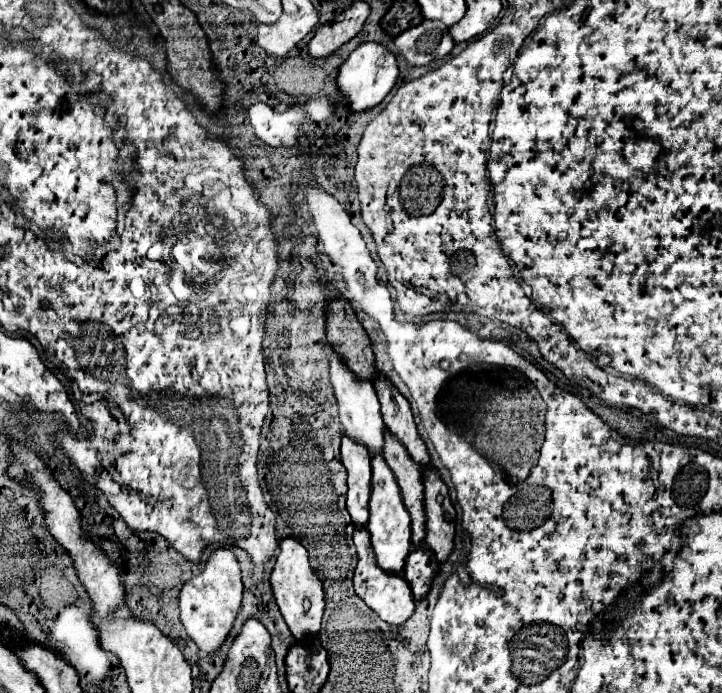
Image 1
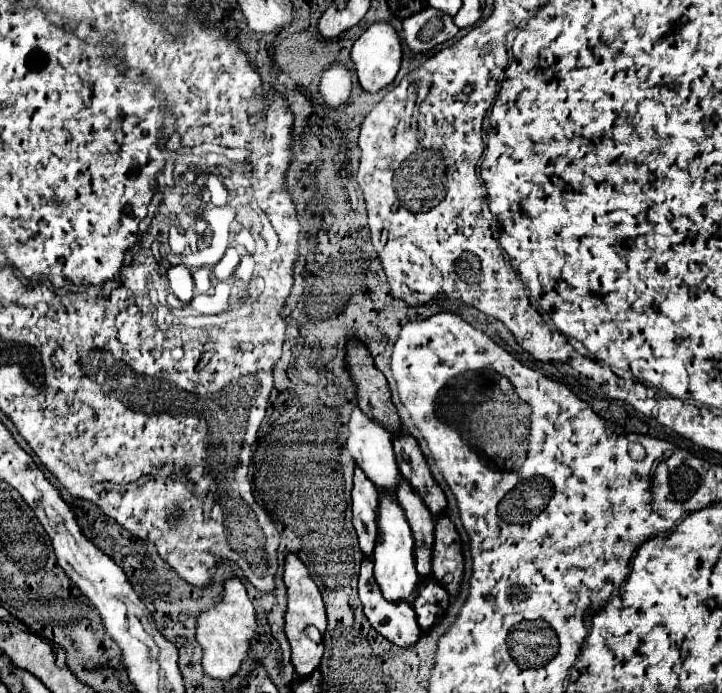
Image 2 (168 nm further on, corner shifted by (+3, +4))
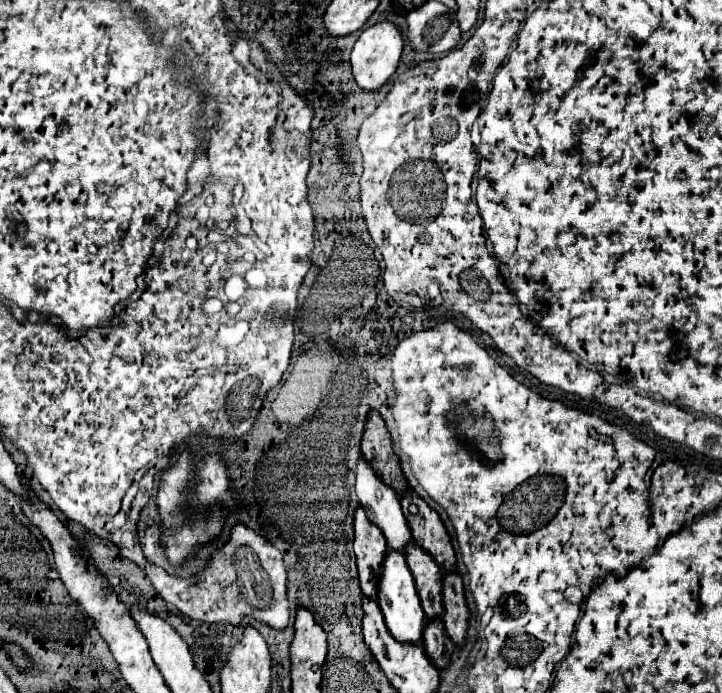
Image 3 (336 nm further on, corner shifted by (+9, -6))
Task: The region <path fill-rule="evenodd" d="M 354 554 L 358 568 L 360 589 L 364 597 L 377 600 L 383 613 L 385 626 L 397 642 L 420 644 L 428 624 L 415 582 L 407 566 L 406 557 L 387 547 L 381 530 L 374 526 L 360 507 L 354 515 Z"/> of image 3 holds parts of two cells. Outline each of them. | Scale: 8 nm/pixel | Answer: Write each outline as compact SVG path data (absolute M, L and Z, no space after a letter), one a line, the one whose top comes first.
M362 507L354 515L354 554L360 589L364 597L377 600L380 571L388 547L381 530L369 522Z
M388 549L388 554L384 557L377 587L377 601L383 613L385 626L397 642L410 645L422 643L423 631L428 620L421 606L413 576L407 566L406 557L399 551Z

